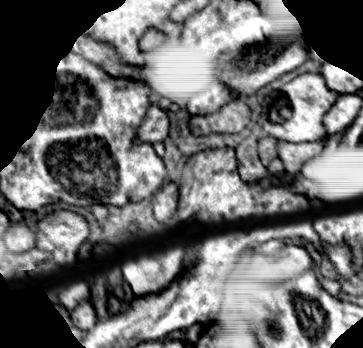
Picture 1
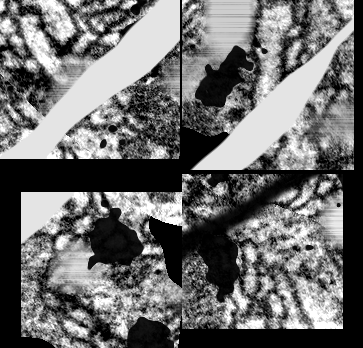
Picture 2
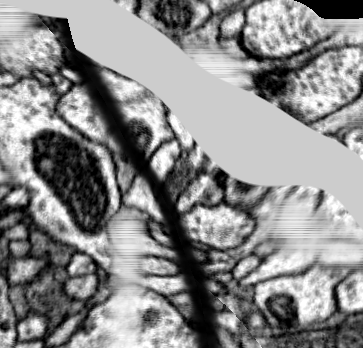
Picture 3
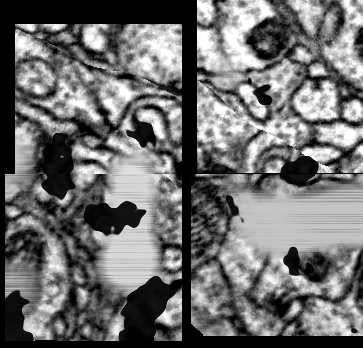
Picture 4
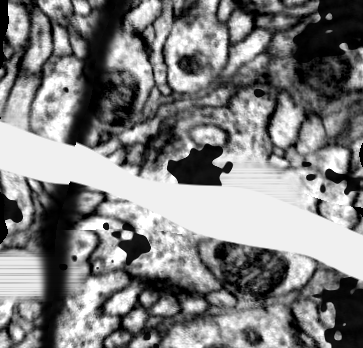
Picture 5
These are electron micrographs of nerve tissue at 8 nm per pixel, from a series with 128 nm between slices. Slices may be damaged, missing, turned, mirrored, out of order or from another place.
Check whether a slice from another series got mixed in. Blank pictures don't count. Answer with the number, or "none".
2

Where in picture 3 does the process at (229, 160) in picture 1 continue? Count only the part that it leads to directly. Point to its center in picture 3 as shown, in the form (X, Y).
(219, 227)

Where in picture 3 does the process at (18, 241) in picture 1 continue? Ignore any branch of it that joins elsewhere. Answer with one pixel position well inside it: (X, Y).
(32, 327)

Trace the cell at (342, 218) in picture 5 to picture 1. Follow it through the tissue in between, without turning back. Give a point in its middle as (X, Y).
(340, 78)

